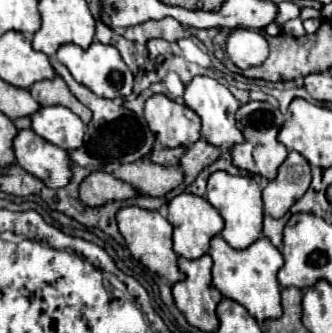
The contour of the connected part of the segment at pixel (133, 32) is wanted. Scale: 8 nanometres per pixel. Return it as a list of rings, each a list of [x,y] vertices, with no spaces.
[[[161,18],[161,20],[147,20],[143,24],[126,28],[123,36],[129,41],[146,44],[154,38],[177,42],[185,38],[187,32],[175,18]]]

